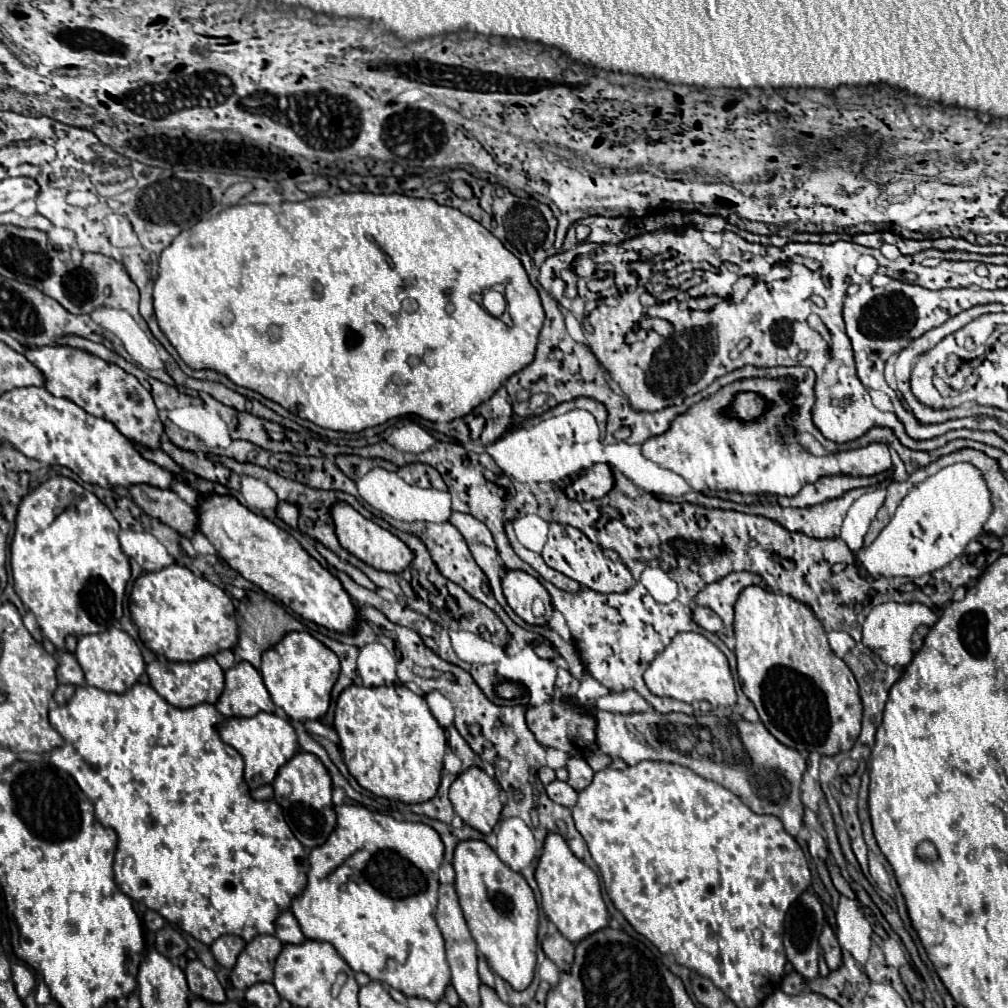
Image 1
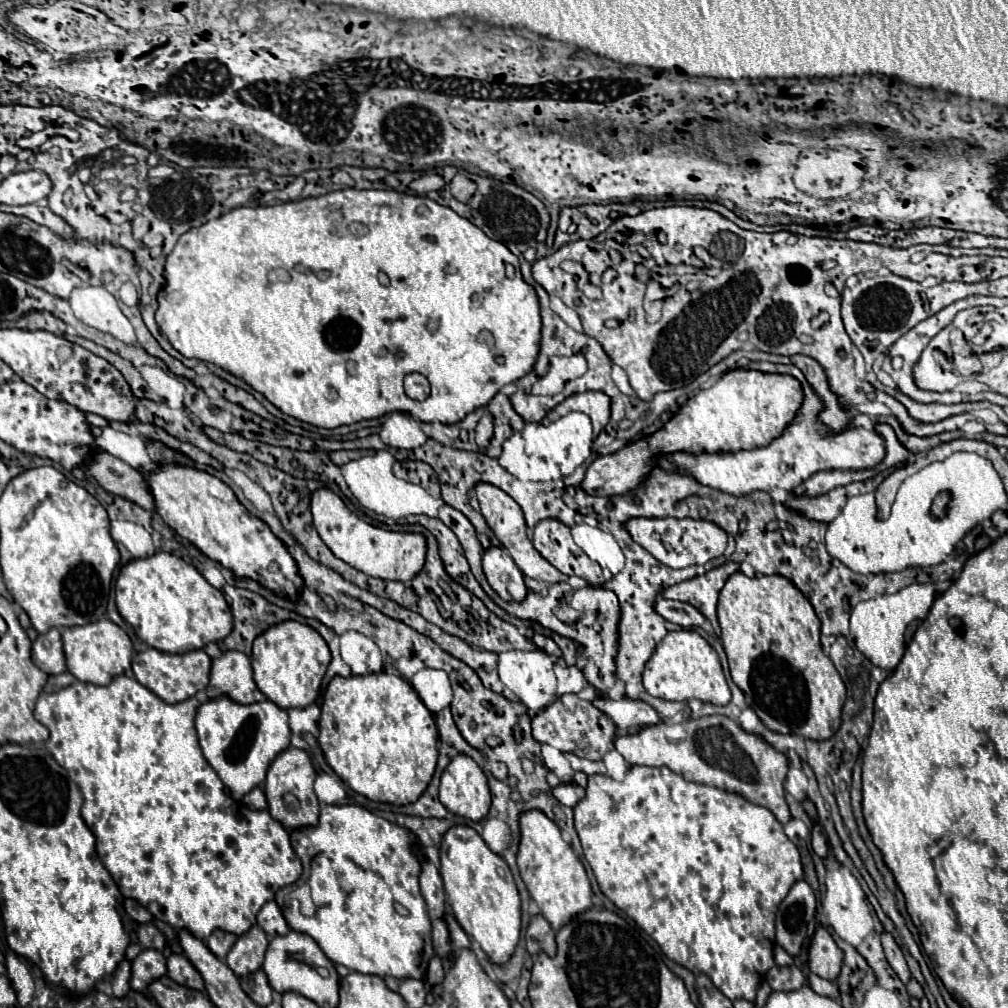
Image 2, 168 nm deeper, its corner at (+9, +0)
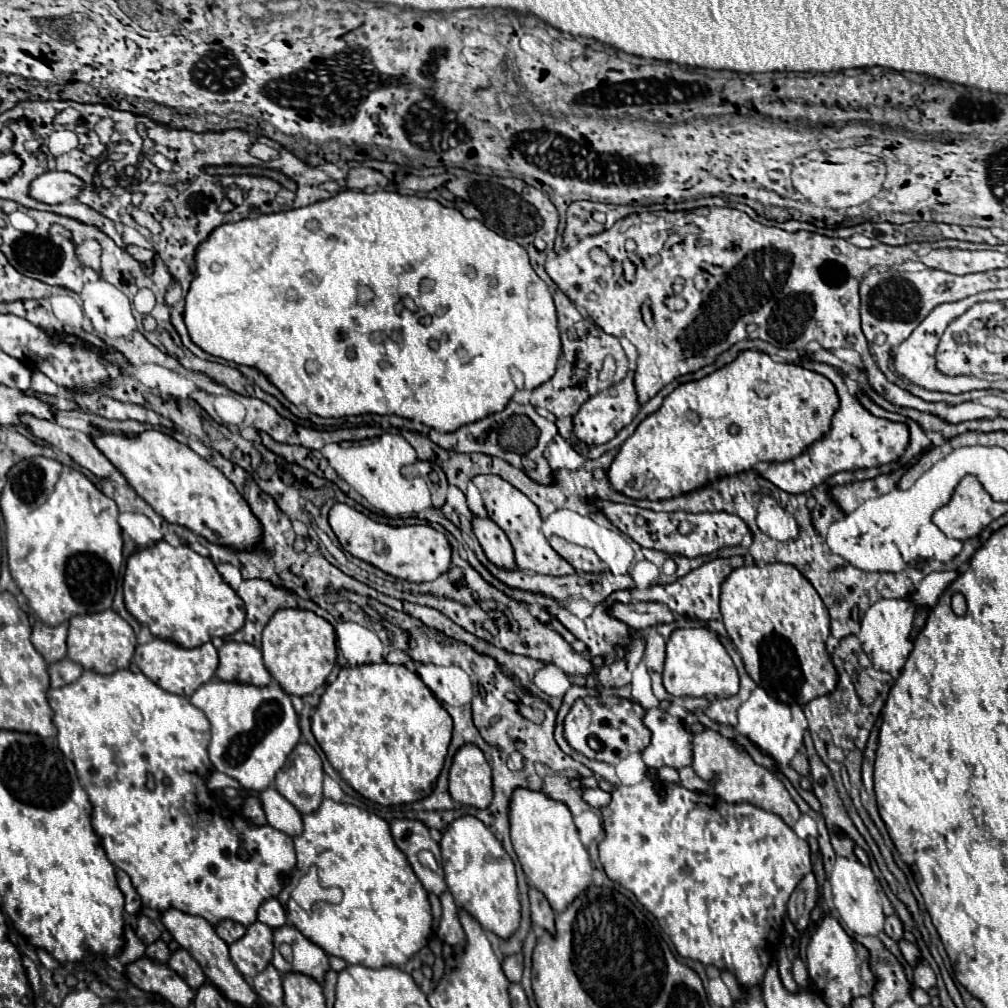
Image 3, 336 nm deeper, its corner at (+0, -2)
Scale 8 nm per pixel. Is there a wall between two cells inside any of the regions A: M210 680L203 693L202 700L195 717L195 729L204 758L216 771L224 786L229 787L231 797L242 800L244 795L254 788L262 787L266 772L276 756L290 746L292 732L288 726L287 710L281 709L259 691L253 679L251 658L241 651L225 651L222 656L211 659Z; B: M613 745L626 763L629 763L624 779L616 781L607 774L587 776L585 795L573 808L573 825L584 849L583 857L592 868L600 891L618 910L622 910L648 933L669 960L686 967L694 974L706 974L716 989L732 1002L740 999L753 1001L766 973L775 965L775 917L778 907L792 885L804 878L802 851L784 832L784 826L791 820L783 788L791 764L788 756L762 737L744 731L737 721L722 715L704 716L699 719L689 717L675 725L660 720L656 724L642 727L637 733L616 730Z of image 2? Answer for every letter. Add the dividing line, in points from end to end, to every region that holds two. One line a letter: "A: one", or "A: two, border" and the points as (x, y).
A: two, border (204, 699), (224, 695), (239, 704), (250, 704), (266, 700)
B: two, border (629, 766), (663, 765), (688, 780), (738, 792), (751, 802), (765, 806), (783, 826)

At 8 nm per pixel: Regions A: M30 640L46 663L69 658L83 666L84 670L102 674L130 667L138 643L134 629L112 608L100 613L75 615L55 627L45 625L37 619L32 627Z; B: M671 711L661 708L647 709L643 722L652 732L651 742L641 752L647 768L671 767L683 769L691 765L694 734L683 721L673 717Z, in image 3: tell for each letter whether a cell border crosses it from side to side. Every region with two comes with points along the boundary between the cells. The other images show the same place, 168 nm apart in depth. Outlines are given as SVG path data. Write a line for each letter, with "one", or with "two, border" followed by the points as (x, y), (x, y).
A: two, border (68, 621), (67, 636), (65, 638), (67, 657)
B: one

